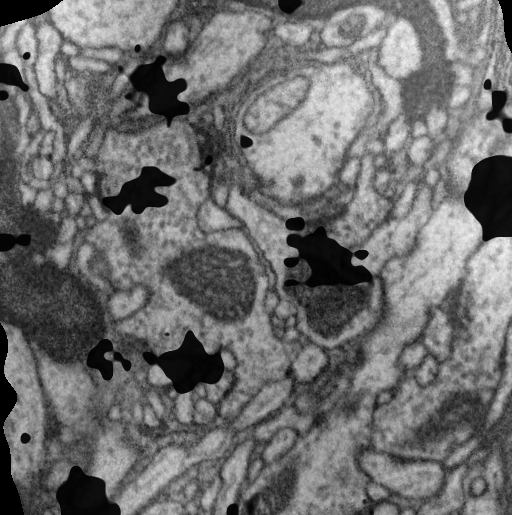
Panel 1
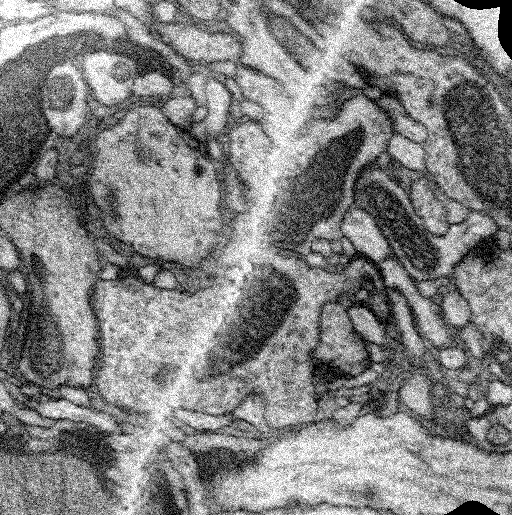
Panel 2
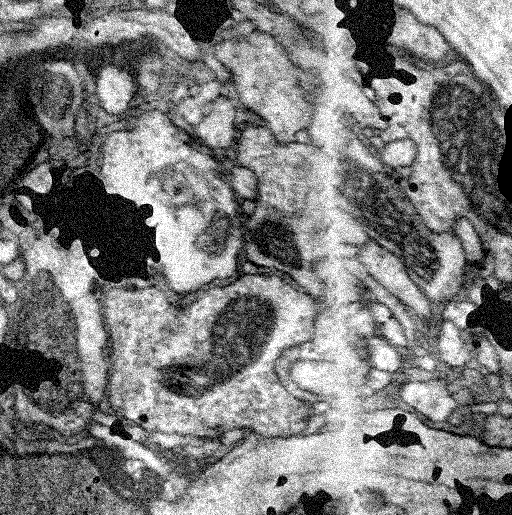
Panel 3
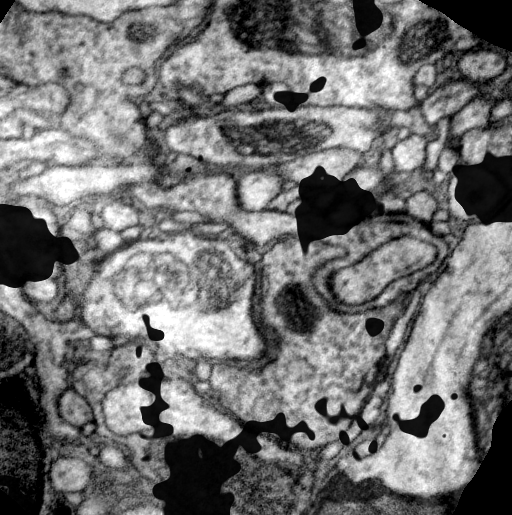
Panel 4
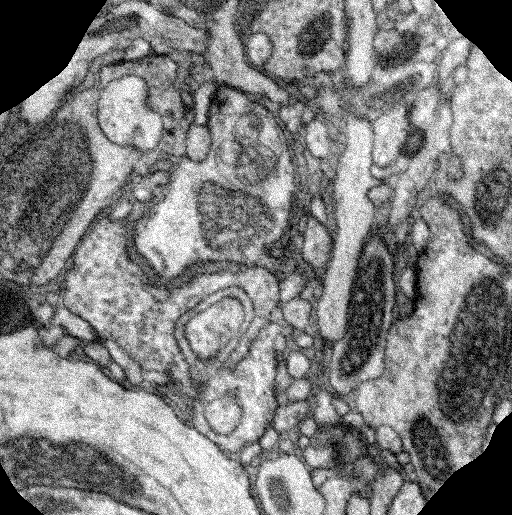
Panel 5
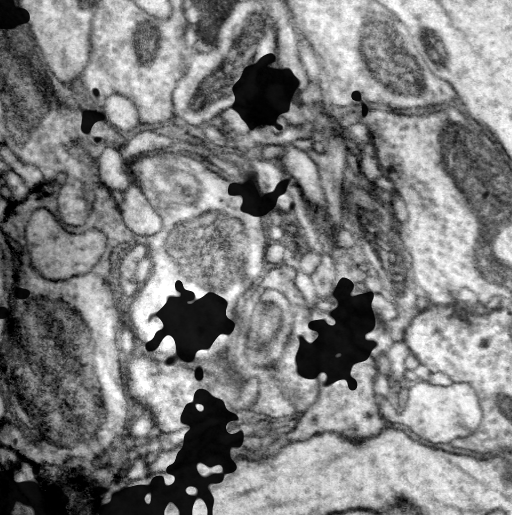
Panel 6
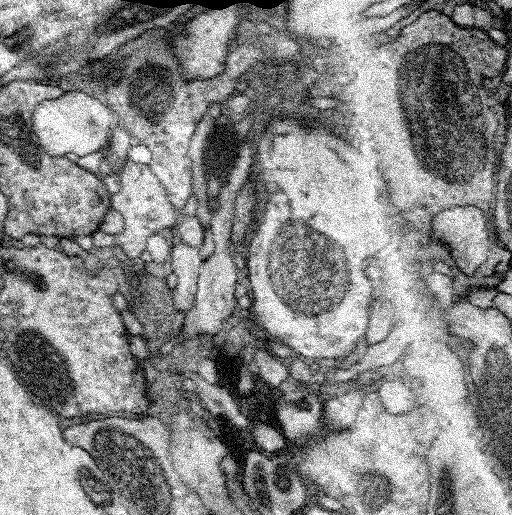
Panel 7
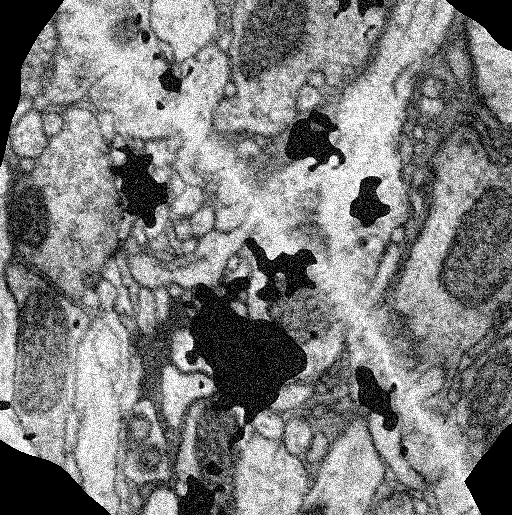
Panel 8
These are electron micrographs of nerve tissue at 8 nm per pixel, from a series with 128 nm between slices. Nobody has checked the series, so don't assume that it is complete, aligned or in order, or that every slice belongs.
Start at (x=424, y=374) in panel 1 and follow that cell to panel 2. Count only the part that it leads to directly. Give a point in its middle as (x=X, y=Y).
(x=403, y=124)

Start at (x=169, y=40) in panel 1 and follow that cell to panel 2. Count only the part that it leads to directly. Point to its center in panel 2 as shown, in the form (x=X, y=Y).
(x=0, y=251)

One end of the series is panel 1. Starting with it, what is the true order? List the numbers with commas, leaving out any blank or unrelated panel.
1, 2, 3, 4, 5, 6, 7, 8

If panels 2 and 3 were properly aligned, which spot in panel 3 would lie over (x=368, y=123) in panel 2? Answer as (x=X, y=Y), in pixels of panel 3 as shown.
(x=362, y=122)

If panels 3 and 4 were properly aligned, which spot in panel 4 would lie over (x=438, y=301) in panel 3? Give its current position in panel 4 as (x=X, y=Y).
(x=400, y=133)

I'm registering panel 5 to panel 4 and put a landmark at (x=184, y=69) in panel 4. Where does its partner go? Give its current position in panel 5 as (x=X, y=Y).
(x=454, y=220)

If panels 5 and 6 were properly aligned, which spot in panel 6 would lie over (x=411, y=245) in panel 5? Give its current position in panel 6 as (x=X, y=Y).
(x=361, y=143)

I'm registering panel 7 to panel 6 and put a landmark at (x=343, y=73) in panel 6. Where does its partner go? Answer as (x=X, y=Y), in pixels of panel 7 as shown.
(x=183, y=458)

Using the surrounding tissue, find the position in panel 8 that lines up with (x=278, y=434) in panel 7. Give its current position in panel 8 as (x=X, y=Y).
(x=180, y=411)

